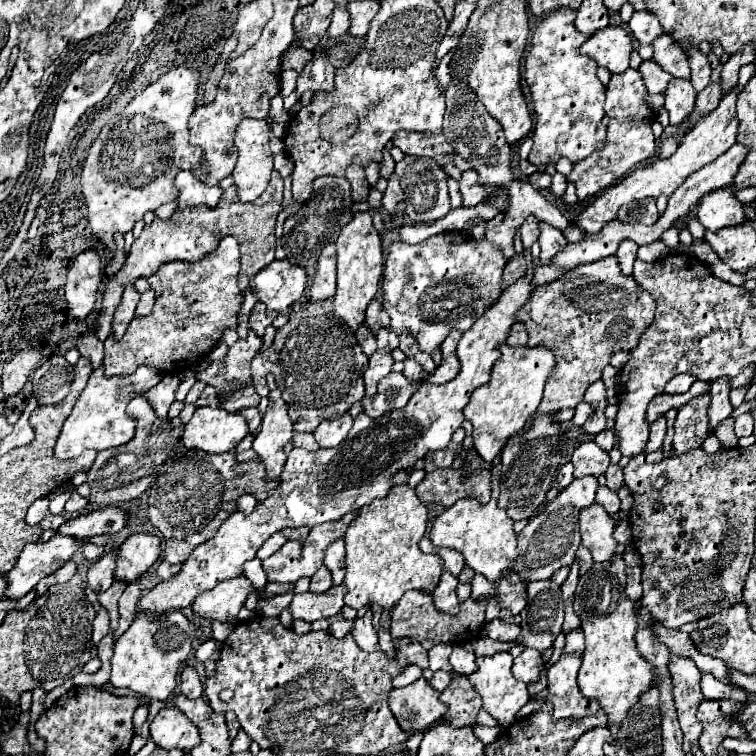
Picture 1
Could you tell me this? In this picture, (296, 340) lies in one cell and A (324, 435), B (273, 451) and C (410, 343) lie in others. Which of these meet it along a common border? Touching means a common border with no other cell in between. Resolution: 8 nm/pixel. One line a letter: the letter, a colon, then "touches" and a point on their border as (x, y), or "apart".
A: touches (330, 418)
B: touches (283, 400)
C: apart

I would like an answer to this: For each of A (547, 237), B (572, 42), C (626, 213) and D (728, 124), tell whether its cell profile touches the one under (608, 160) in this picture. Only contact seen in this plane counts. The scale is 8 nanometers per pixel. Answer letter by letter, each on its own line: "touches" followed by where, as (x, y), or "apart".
A: apart
B: touches (606, 129)
C: apart
D: touches (609, 186)

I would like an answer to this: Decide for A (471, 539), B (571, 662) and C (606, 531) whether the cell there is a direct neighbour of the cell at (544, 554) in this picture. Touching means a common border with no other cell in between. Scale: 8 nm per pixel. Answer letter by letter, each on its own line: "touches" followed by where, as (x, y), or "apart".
A: touches (516, 553)
B: apart
C: touches (578, 520)

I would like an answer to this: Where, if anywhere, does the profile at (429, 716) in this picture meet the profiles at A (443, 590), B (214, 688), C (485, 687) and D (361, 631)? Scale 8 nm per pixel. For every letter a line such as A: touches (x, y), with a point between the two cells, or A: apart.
A: apart
B: touches (393, 714)
C: apart
D: apart

